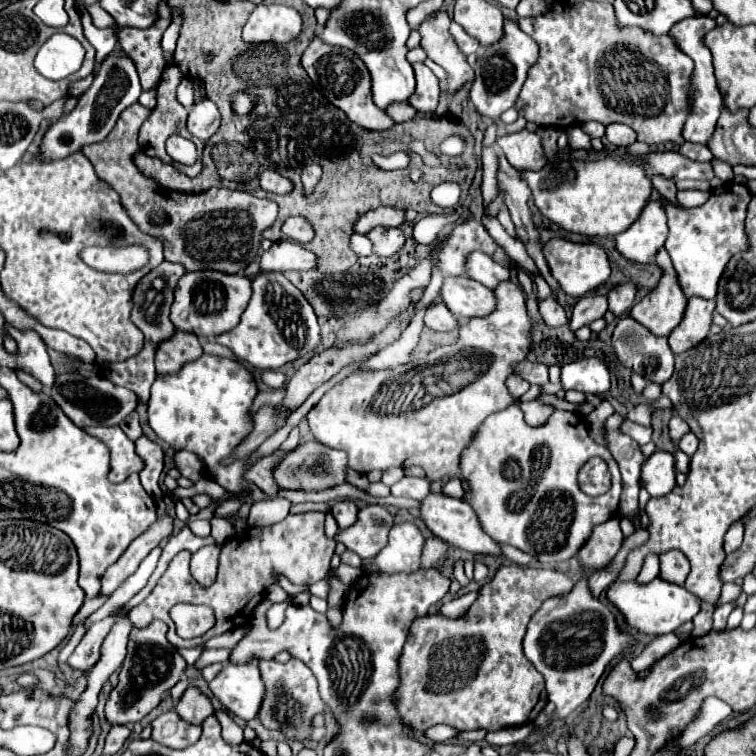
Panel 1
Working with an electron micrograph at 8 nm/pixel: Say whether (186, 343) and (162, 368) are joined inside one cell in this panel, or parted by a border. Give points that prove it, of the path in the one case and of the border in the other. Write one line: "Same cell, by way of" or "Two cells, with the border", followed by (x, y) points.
Same cell, by way of (174, 354), (174, 365)

